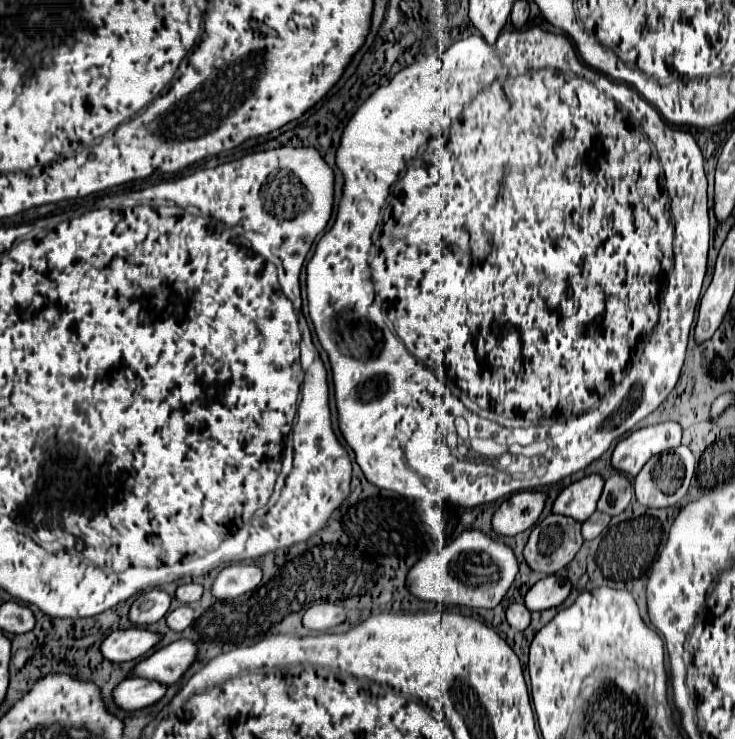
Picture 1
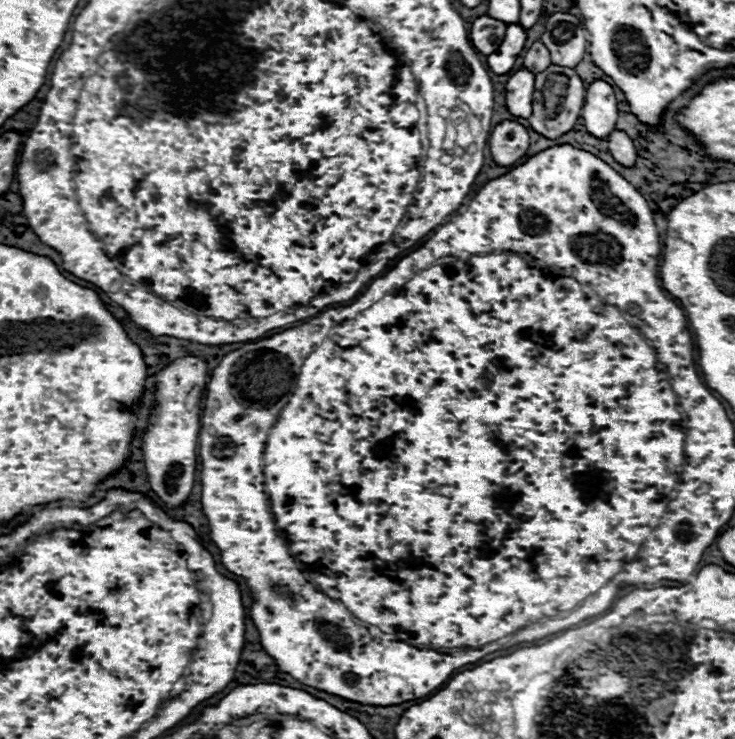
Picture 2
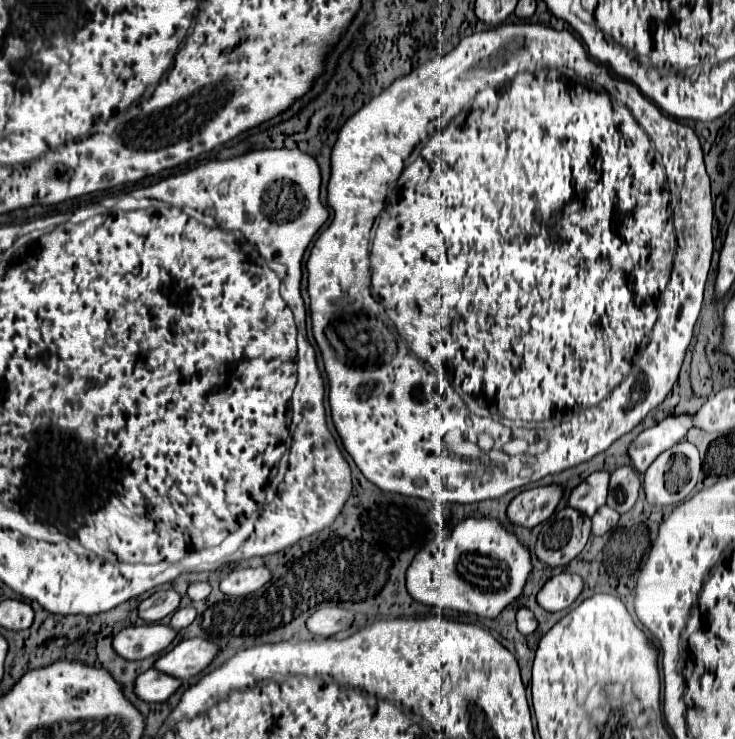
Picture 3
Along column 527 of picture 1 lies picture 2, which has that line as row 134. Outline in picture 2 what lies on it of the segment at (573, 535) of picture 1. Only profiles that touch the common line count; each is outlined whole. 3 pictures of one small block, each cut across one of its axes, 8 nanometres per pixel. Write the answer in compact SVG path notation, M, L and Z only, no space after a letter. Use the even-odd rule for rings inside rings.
M550 64L544 72L536 74L536 88L534 88L534 106L532 106L532 116L530 126L544 134L546 138L558 138L566 134L568 130L574 128L574 122L584 106L584 82L578 76L576 68L566 68L566 66L554 66Z

